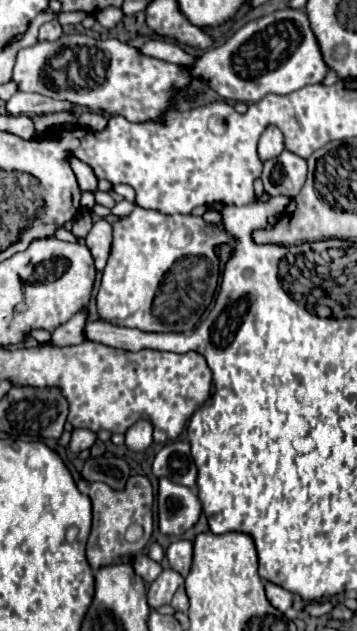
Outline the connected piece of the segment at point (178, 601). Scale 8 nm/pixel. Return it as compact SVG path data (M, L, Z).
M180 586L178 590L176 590L176 596L172 598L172 608L174 610L180 610L180 612L188 612L188 608L190 608L190 600L188 600L188 596L186 596L186 590L184 590L184 586Z

